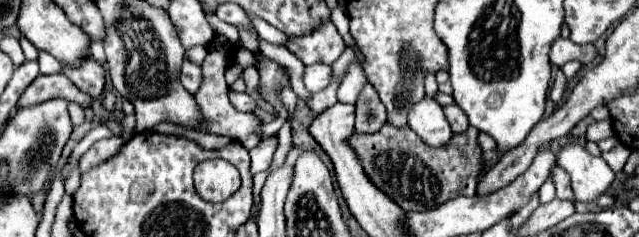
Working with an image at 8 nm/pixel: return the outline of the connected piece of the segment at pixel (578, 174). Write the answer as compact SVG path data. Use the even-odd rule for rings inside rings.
M571 143L557 155L557 165L571 177L571 189L577 203L595 203L597 197L609 191L615 173L601 157L591 157L585 147Z

